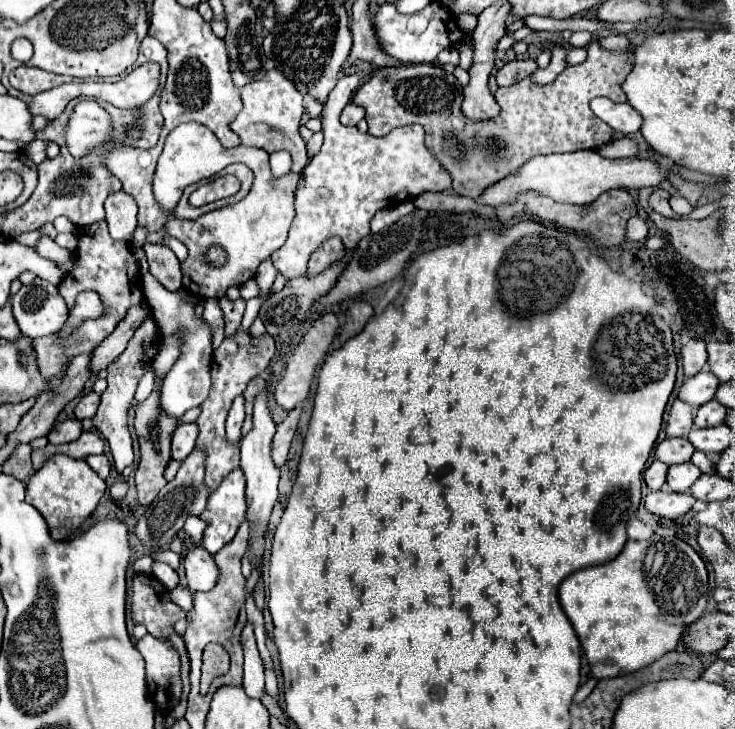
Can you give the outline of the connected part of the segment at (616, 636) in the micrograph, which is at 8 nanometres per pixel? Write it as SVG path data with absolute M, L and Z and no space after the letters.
M675 537L675 545L673 543L663 543L663 541L657 541L657 539L645 539L645 541L627 541L625 549L613 559L613 561L607 561L607 563L601 563L601 565L591 565L591 567L585 567L585 569L579 569L575 573L571 573L559 587L559 603L565 611L565 615L569 617L577 637L579 637L579 643L581 643L581 649L591 665L591 673L593 677L599 681L599 679L605 679L605 677L617 677L617 675L625 675L625 673L633 673L637 669L643 669L647 665L651 665L653 661L657 661L661 655L673 651L685 631L687 625L691 625L695 619L699 619L707 607L707 569L705 569L705 563L703 559L693 551L693 547L689 547L685 541L677 539Z

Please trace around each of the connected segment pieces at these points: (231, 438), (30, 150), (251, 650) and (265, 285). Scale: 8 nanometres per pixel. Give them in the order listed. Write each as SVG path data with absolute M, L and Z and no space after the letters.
M237 397L233 401L233 407L227 417L227 441L237 443L241 441L241 425L245 419L245 409L243 409L243 397Z
M31 141L31 143L27 143L25 145L25 149L23 149L23 153L33 161L33 163L41 163L43 159L45 159L45 145L47 145L47 141Z
M247 621L241 633L241 645L245 651L245 679L243 679L243 689L247 691L249 697L253 699L263 699L265 697L265 669L263 661L257 651L255 643L255 633L253 633L253 623Z
M269 259L265 263L261 263L257 269L257 275L255 275L255 281L259 285L259 293L267 293L273 285L275 277L277 277L277 269L273 267L273 263Z

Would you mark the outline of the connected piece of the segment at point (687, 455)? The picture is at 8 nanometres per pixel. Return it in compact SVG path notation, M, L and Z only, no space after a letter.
M677 437L677 439L665 439L659 443L657 447L657 459L667 463L667 465L675 465L675 463L687 463L693 455L693 445L685 439L685 437Z

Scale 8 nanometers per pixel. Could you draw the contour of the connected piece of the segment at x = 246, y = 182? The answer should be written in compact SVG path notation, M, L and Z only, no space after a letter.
M231 165L231 167L225 167L221 173L231 173L231 175L235 175L241 183L243 183L243 187L239 189L239 193L233 197L235 201L239 201L239 199L243 199L247 193L249 193L249 189L251 189L251 183L253 183L253 173L245 167L245 165Z

